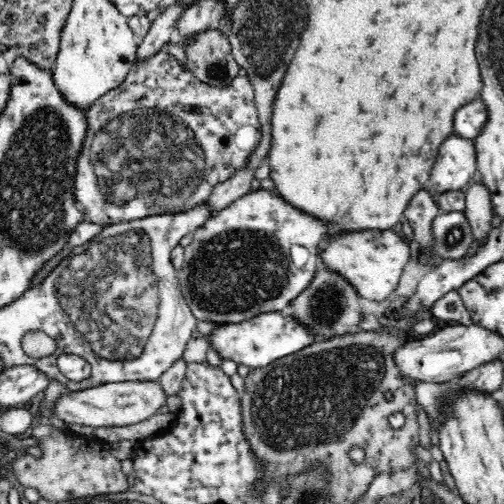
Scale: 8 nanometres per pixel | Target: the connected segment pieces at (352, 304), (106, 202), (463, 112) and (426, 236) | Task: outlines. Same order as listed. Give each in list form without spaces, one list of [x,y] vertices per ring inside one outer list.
[[[318,268],[311,285],[299,294],[292,302],[292,316],[295,316],[304,326],[314,330],[316,335],[320,335],[318,341],[330,339],[347,333],[354,333],[359,330],[358,322],[362,316],[362,305],[358,303],[361,298],[356,289],[338,274],[333,274],[328,270]]]
[[[162,50],[158,54],[148,57],[143,63],[135,63],[126,75],[124,82],[120,82],[116,88],[108,90],[100,98],[96,98],[85,110],[89,125],[78,157],[75,191],[73,193],[76,196],[78,207],[84,211],[85,219],[90,222],[98,222],[102,226],[140,220],[153,215],[182,213],[197,206],[197,204],[208,201],[214,187],[220,182],[228,180],[238,168],[242,168],[260,142],[260,121],[254,104],[254,87],[247,76],[238,75],[232,83],[225,87],[210,87],[209,84],[200,82],[192,74],[192,71],[182,69],[167,50]]]
[[[482,99],[462,106],[454,116],[454,132],[460,138],[475,139],[488,120],[487,106]]]
[[[424,188],[418,191],[408,202],[408,208],[403,215],[404,220],[414,229],[414,239],[421,247],[430,247],[433,244],[432,224],[434,218],[441,213],[432,197]]]

